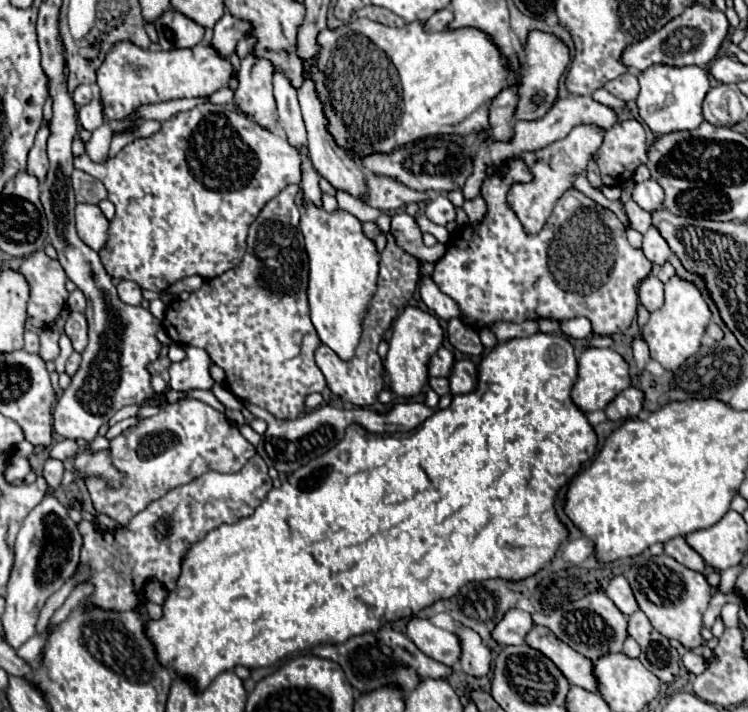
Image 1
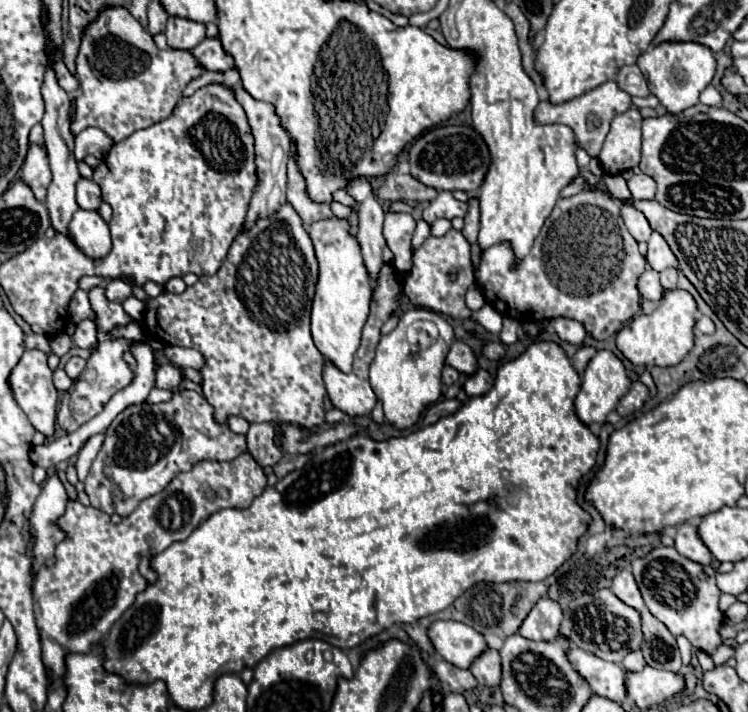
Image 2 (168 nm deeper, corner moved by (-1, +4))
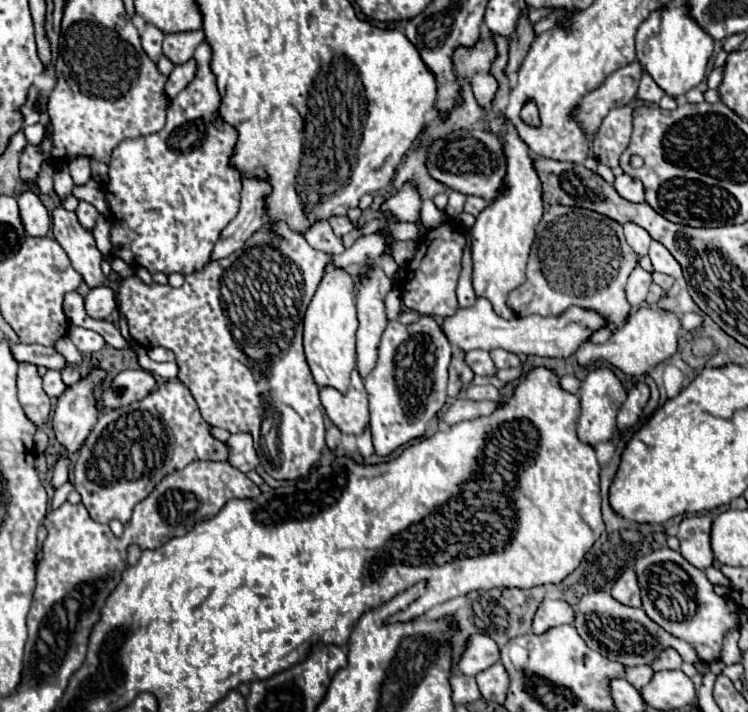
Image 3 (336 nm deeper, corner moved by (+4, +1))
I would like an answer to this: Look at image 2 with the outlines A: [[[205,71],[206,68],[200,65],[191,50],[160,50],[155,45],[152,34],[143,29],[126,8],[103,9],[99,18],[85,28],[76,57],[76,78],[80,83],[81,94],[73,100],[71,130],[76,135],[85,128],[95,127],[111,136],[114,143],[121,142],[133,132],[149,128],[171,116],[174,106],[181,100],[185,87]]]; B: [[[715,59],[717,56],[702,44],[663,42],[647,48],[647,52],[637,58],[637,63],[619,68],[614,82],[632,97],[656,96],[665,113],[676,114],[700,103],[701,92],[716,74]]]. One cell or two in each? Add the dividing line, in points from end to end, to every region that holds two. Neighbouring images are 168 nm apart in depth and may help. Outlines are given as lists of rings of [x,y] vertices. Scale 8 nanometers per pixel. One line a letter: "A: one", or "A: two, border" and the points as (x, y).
A: one
B: two, border (637, 63), (636, 66), (644, 76), (650, 93)

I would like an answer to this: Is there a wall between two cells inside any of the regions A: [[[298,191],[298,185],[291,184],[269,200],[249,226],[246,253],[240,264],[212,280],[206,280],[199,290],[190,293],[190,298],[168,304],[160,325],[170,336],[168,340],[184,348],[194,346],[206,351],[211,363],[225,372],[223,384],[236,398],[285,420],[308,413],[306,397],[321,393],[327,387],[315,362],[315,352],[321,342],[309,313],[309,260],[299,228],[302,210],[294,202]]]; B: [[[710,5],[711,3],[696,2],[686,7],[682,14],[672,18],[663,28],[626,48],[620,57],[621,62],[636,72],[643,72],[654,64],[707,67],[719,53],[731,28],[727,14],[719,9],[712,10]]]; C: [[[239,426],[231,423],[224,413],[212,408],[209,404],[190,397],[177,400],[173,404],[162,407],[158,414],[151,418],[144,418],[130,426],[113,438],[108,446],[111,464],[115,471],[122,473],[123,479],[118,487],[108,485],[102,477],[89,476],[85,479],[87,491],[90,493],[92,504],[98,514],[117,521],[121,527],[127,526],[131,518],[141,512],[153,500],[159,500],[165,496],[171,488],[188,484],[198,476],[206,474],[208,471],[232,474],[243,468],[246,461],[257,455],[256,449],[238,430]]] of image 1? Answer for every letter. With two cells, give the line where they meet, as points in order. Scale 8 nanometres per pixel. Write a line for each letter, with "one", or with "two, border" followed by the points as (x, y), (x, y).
A: one
B: one
C: one

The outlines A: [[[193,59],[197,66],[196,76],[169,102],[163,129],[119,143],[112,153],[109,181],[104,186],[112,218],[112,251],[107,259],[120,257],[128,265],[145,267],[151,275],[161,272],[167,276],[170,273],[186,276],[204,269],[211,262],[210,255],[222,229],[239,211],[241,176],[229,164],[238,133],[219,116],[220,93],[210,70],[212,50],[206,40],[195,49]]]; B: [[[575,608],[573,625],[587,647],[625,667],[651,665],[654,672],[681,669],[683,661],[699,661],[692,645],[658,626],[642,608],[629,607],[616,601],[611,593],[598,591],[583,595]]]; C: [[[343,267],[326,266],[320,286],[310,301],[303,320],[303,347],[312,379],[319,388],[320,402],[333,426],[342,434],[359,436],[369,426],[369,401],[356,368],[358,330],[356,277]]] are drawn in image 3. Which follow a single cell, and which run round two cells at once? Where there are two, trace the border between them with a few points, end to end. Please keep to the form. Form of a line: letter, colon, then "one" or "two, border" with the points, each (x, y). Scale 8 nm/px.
A: one
B: two, border (683, 660), (673, 648), (667, 647), (651, 664)
C: two, border (354, 369), (350, 373), (349, 384), (343, 393), (331, 386), (325, 386), (319, 390)

